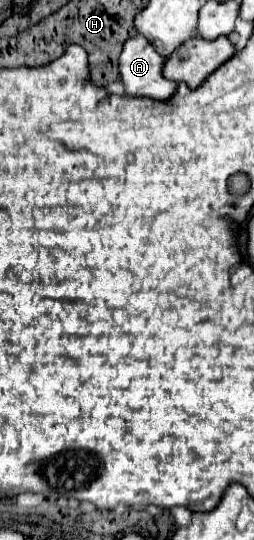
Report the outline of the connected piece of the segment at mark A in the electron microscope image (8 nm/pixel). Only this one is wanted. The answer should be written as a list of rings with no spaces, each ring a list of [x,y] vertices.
[[[135,35],[127,39],[119,55],[119,79],[125,87],[125,95],[159,101],[169,99],[177,85],[161,77],[163,61],[145,37]]]

